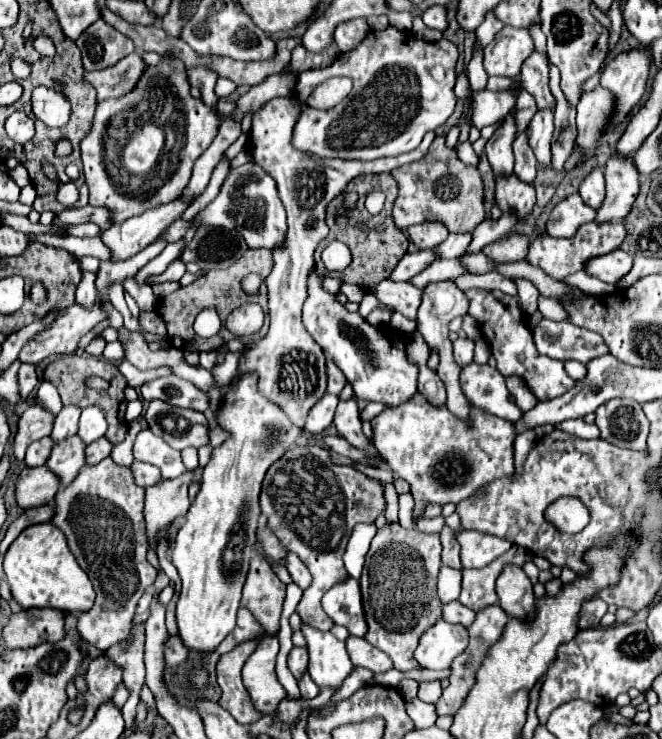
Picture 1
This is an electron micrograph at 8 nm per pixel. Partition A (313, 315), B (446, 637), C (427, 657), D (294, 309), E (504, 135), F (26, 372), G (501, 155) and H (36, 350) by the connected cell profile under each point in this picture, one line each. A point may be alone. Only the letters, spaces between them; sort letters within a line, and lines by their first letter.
A
B C
D
E G
F
H

